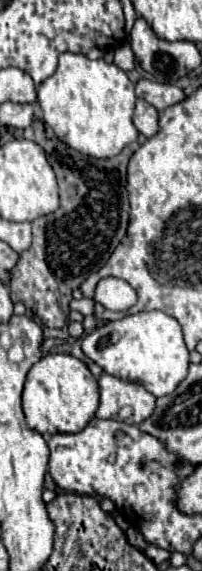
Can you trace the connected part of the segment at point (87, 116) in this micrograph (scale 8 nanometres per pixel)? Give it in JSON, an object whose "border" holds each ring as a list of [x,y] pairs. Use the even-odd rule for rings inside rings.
{"border":[[[62,53],[58,57],[58,69],[52,77],[42,81],[38,87],[38,105],[42,109],[42,117],[46,125],[50,125],[60,141],[70,145],[72,149],[96,157],[96,159],[108,159],[118,155],[126,145],[138,139],[138,129],[132,123],[132,113],[134,113],[134,83],[128,79],[126,71],[116,67],[114,63],[106,63],[104,59],[90,61],[82,53]]]}

